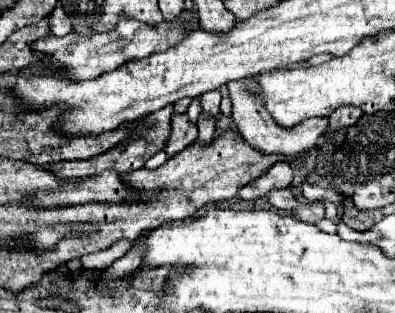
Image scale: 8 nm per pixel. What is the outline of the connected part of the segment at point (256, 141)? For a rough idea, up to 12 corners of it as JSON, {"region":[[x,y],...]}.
{"region":[[230,82],[238,134],[262,154],[294,164],[314,148],[328,118],[278,128],[266,108]]}

